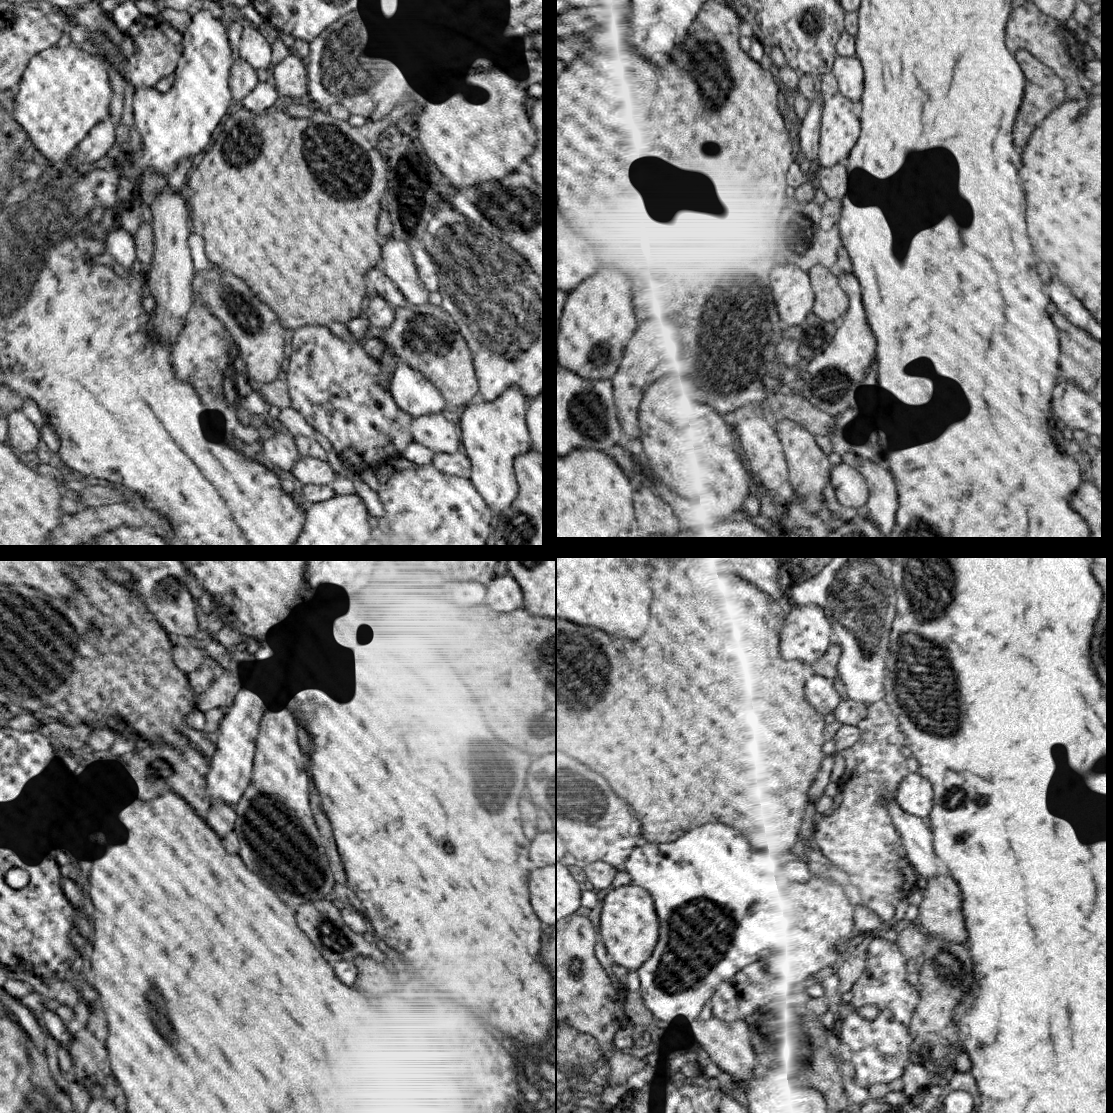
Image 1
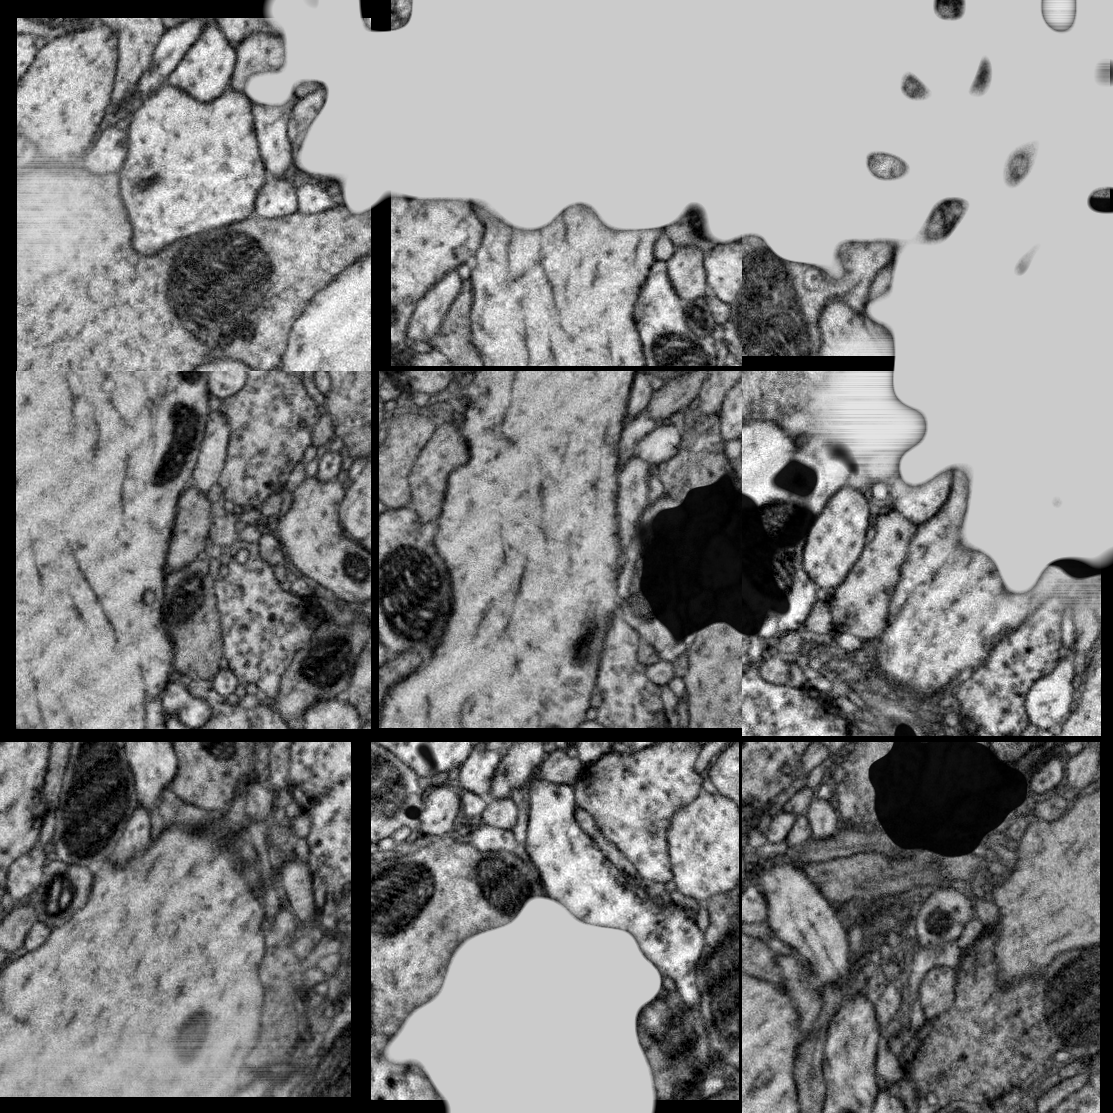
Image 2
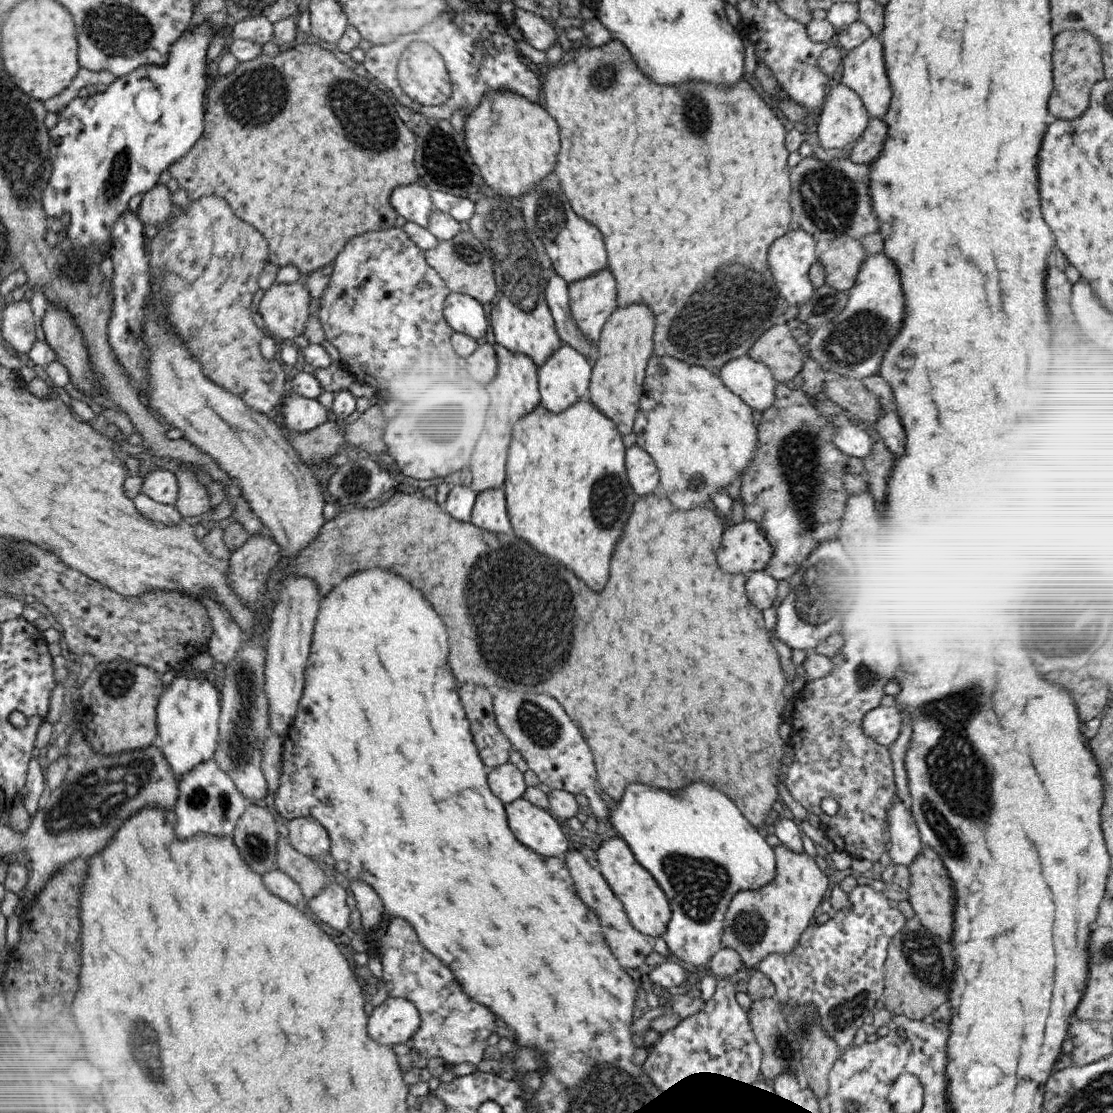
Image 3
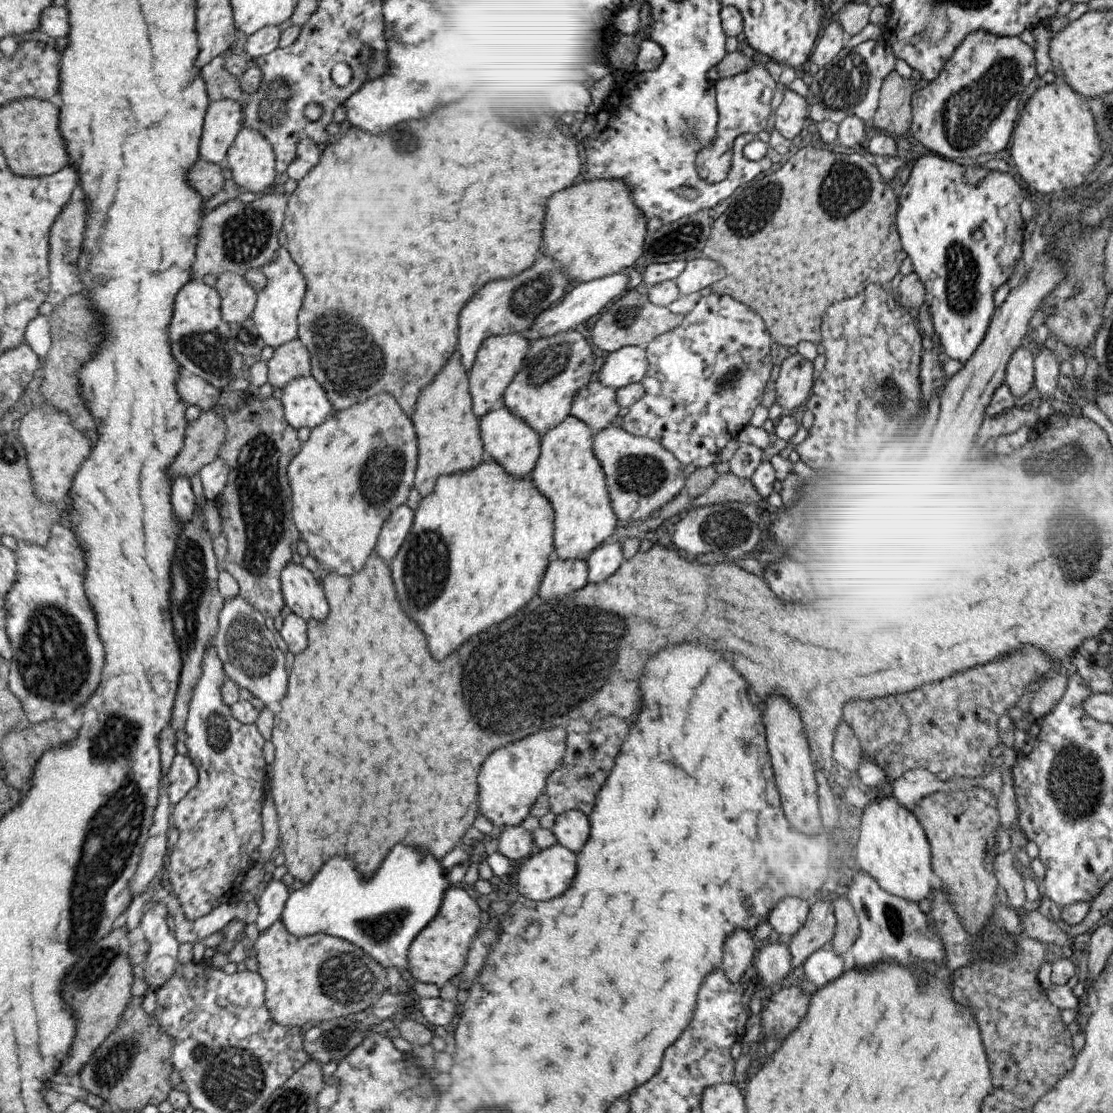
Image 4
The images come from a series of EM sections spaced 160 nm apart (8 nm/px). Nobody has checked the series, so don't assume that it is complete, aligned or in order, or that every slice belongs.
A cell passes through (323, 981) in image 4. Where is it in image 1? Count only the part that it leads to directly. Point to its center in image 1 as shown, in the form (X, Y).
(822, 916)

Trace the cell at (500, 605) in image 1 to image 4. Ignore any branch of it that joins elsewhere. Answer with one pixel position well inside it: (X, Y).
(561, 578)

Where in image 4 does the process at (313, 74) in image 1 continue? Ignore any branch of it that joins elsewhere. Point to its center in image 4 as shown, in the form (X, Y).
(744, 102)

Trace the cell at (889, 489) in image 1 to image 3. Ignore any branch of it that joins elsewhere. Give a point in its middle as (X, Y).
(833, 760)

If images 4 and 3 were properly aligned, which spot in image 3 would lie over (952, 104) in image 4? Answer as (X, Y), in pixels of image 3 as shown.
(145, 25)

